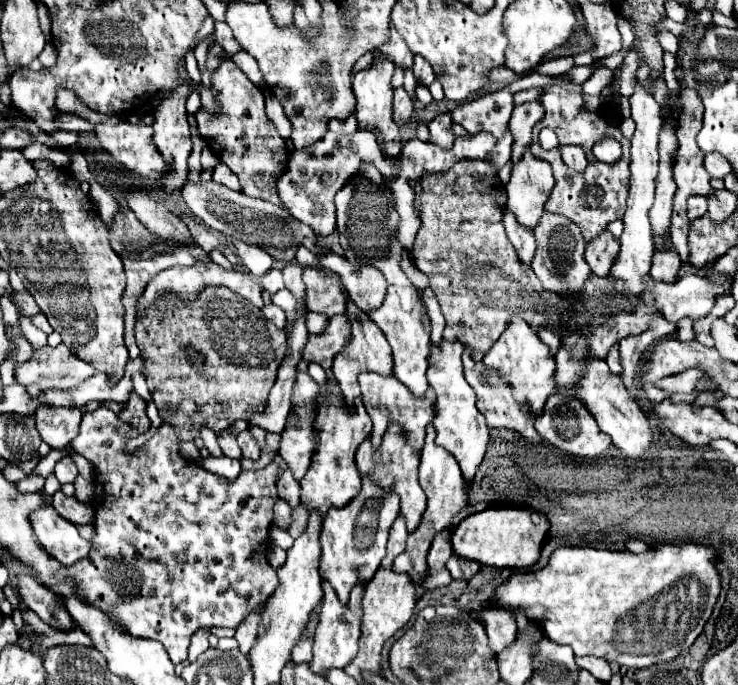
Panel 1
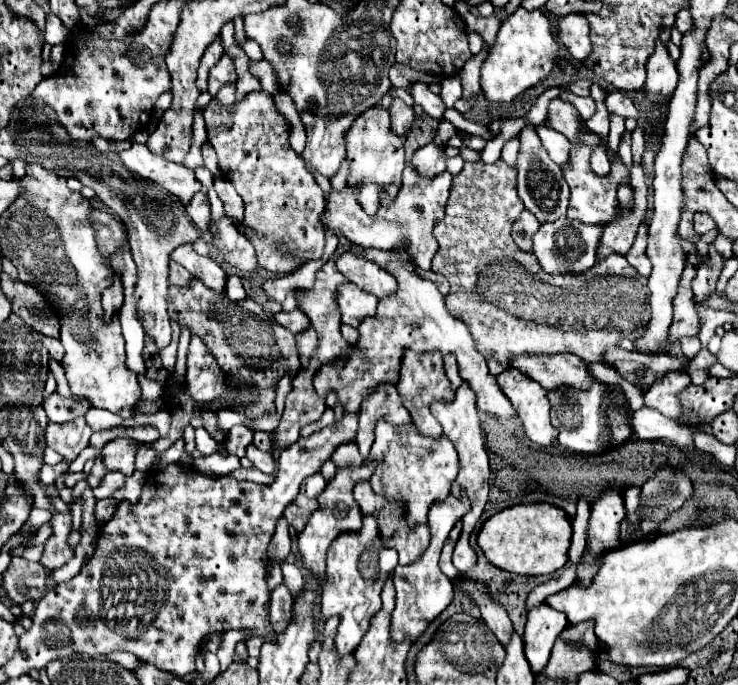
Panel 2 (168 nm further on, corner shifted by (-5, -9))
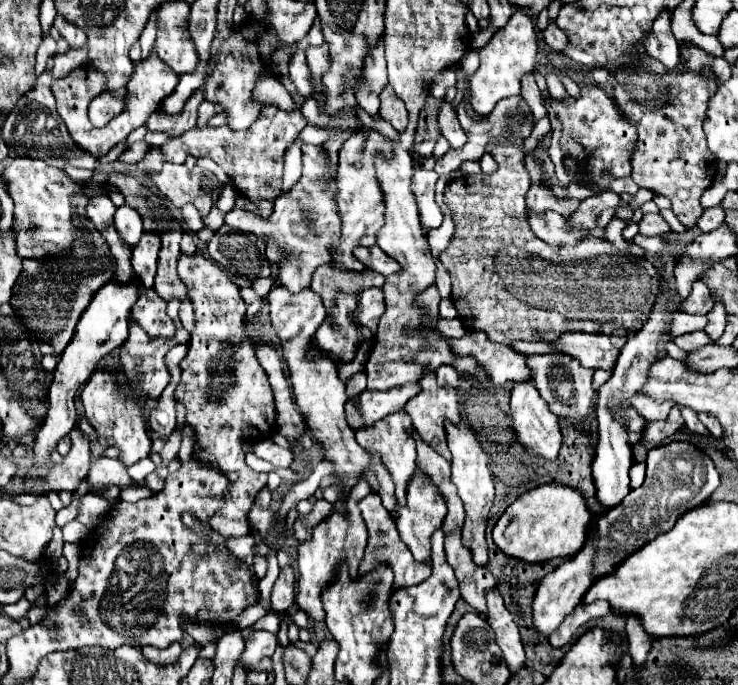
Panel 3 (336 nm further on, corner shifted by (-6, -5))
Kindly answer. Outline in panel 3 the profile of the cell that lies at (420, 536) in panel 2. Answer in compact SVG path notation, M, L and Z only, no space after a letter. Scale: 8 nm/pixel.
M375 493L367 495L361 503L361 513L363 513L363 519L367 523L367 529L369 529L369 543L367 543L367 549L365 549L365 557L359 565L359 575L369 575L371 571L375 571L375 565L379 563L385 563L393 569L393 587L391 591L397 591L401 587L409 587L409 585L417 585L421 581L425 581L429 575L431 575L431 567L425 565L425 563L417 563L409 551L409 547L405 543L401 543L401 537L399 537L399 531L391 519L391 515L385 511L385 507L381 505L381 499L377 499Z

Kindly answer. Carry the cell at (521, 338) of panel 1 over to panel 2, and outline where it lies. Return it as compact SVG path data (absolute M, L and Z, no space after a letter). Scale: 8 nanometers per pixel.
M514 367L496 375L496 381L514 405L526 435L538 445L552 445L556 439L556 429L550 425L548 391Z

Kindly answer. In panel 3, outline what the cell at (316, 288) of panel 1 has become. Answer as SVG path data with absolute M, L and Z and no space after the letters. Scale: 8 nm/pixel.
M363 289L359 307L357 307L357 321L367 327L371 333L377 331L377 323L385 313L385 299L381 289Z

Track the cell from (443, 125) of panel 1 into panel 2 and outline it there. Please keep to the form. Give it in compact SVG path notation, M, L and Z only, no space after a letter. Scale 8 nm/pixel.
M428 143L424 147L420 147L414 157L412 157L412 165L422 173L422 175L438 175L442 171L446 171L446 153L444 153L444 145L438 143Z

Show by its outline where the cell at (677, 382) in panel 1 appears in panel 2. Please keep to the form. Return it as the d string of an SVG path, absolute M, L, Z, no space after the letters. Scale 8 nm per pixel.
M668 373L664 377L664 381L654 383L652 389L646 391L644 401L646 407L652 407L656 411L660 411L662 415L670 417L670 419L680 419L682 413L682 405L678 395L690 385L690 375L684 373Z

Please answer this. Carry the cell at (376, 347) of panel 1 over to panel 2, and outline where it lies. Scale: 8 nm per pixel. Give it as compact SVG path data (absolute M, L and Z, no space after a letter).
M382 383L374 391L370 391L362 401L358 417L360 427L356 431L356 443L364 459L368 457L374 443L374 425L378 419L386 419L394 425L406 425L412 421L394 383Z

